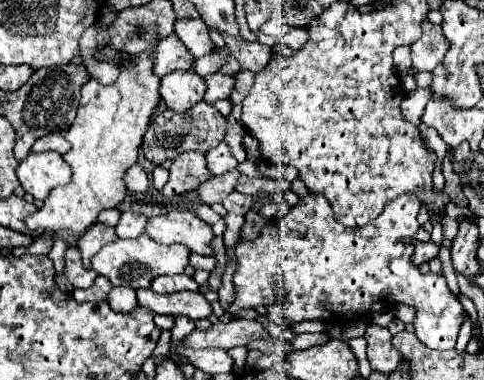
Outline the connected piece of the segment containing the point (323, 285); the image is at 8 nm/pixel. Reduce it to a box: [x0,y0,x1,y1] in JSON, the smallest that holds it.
[232,193,464,349]

